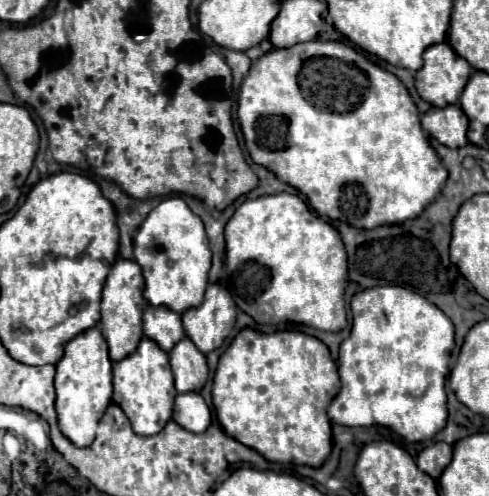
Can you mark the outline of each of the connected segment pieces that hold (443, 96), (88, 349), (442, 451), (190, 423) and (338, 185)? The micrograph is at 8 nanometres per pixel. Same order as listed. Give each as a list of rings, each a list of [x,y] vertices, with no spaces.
[[[448,43],[432,45],[424,51],[424,67],[416,71],[418,95],[434,107],[452,105],[462,95],[470,73],[468,61],[456,55]]]
[[[98,327],[80,333],[66,345],[64,357],[56,363],[56,413],[58,427],[66,439],[76,447],[92,445],[106,407],[112,399],[112,361],[108,357],[108,345]]]
[[[434,443],[426,447],[416,459],[418,469],[430,475],[432,479],[438,479],[450,461],[452,461],[452,445],[448,443]]]
[[[180,393],[174,401],[172,419],[192,433],[204,433],[210,425],[210,409],[200,393]]]
[[[316,39],[290,49],[272,49],[262,55],[242,81],[237,115],[254,163],[304,193],[322,217],[346,221],[358,229],[414,219],[434,201],[448,177],[448,171],[422,131],[420,113],[408,89],[396,75],[344,43]]]

